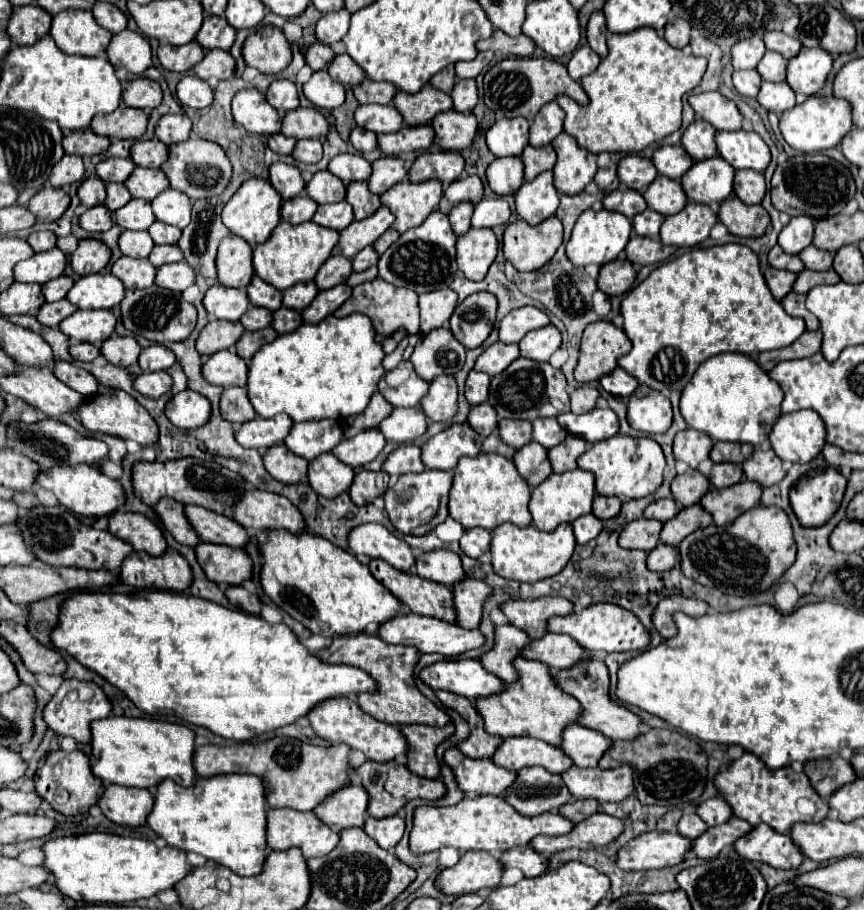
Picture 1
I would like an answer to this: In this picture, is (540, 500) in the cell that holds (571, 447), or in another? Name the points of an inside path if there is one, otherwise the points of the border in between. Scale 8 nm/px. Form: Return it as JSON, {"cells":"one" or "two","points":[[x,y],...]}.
{"cells":"two","points":[[553,473],[561,474],[578,468]]}

